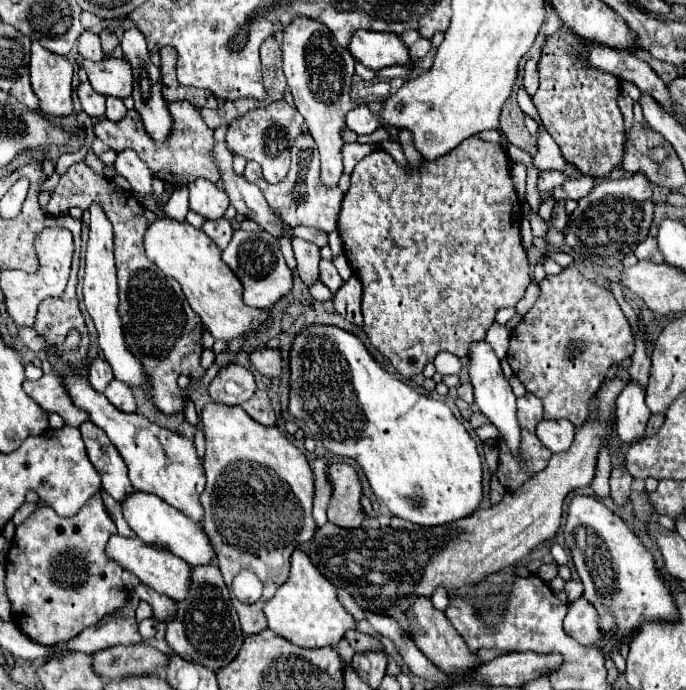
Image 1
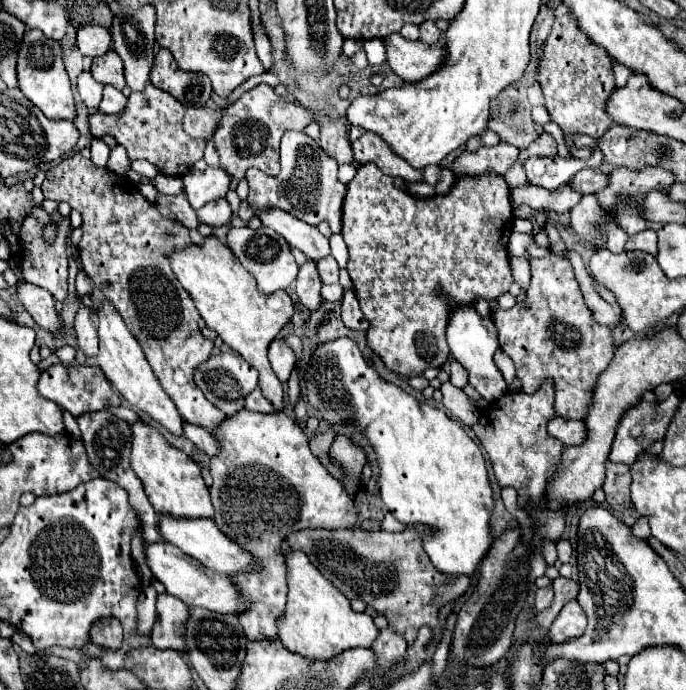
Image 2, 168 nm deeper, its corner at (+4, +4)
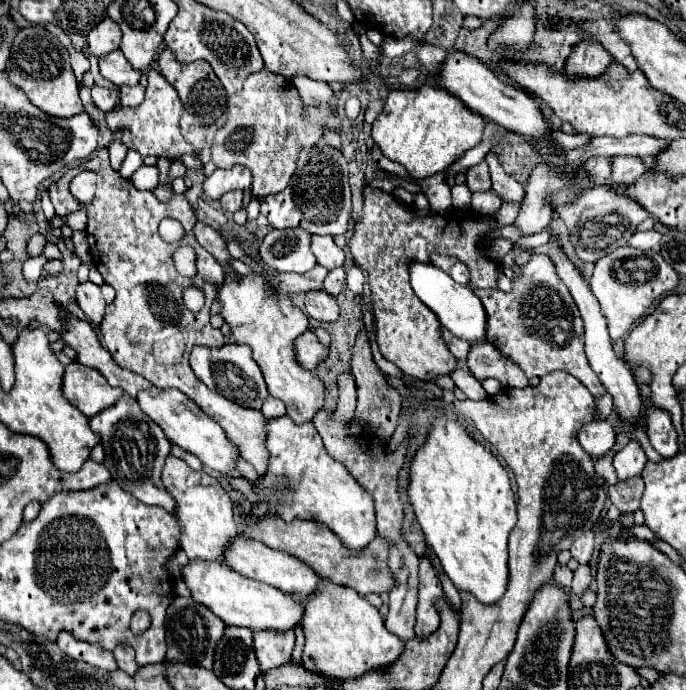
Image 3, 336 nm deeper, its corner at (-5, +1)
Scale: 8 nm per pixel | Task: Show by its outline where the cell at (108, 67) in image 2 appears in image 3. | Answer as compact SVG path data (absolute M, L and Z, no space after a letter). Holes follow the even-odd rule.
M120 49L100 57L100 73L114 85L136 85L142 75L136 73L136 69L132 69L130 61L124 57Z

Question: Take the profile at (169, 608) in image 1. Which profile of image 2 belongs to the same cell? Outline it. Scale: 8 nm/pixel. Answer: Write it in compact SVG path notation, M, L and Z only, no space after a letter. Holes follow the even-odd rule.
M159 594L157 596L157 622L151 632L151 642L159 648L171 648L183 652L183 636L185 636L185 620L189 618L187 606L171 596Z

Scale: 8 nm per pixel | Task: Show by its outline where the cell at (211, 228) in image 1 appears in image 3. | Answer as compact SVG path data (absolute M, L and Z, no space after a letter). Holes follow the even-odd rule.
M228 191L226 195L222 195L220 199L220 205L224 211L228 213L236 213L242 205L242 197L244 197L244 191Z

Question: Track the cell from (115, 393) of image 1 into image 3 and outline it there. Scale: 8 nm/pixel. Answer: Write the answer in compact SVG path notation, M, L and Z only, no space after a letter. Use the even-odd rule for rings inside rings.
M72 361L66 365L64 373L64 395L84 415L94 417L102 409L114 405L122 395L122 389L108 385L108 381L104 381L96 369L88 369L78 361Z

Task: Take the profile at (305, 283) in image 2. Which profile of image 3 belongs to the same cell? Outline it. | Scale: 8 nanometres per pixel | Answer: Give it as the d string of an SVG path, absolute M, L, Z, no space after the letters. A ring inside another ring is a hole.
M322 289L320 291L308 291L306 299L304 299L304 305L306 305L306 315L310 315L316 321L330 323L330 321L338 319L336 299L330 297L328 293L324 293Z

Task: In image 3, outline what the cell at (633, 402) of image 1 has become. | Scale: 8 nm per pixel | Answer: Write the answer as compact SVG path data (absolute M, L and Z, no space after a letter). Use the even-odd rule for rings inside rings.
M630 441L624 449L620 449L614 455L614 469L616 469L616 477L618 481L626 481L628 477L636 477L642 473L644 465L646 465L646 455L640 447L638 441Z

